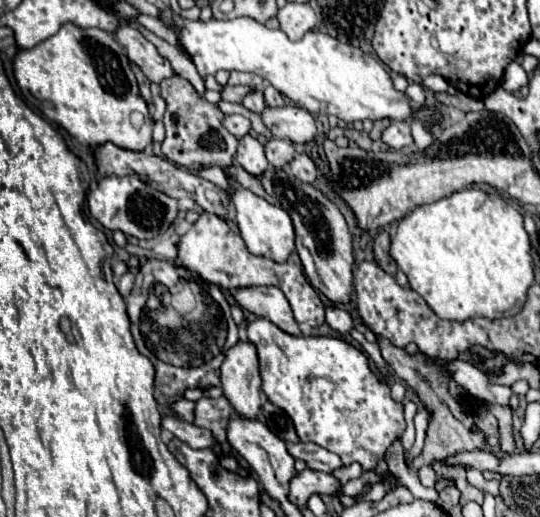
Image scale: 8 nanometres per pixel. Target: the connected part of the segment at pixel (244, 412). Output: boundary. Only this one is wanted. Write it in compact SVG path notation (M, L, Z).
M239 342L235 348L227 350L221 366L221 384L225 398L231 402L233 410L239 412L239 416L259 416L261 376L253 344Z

